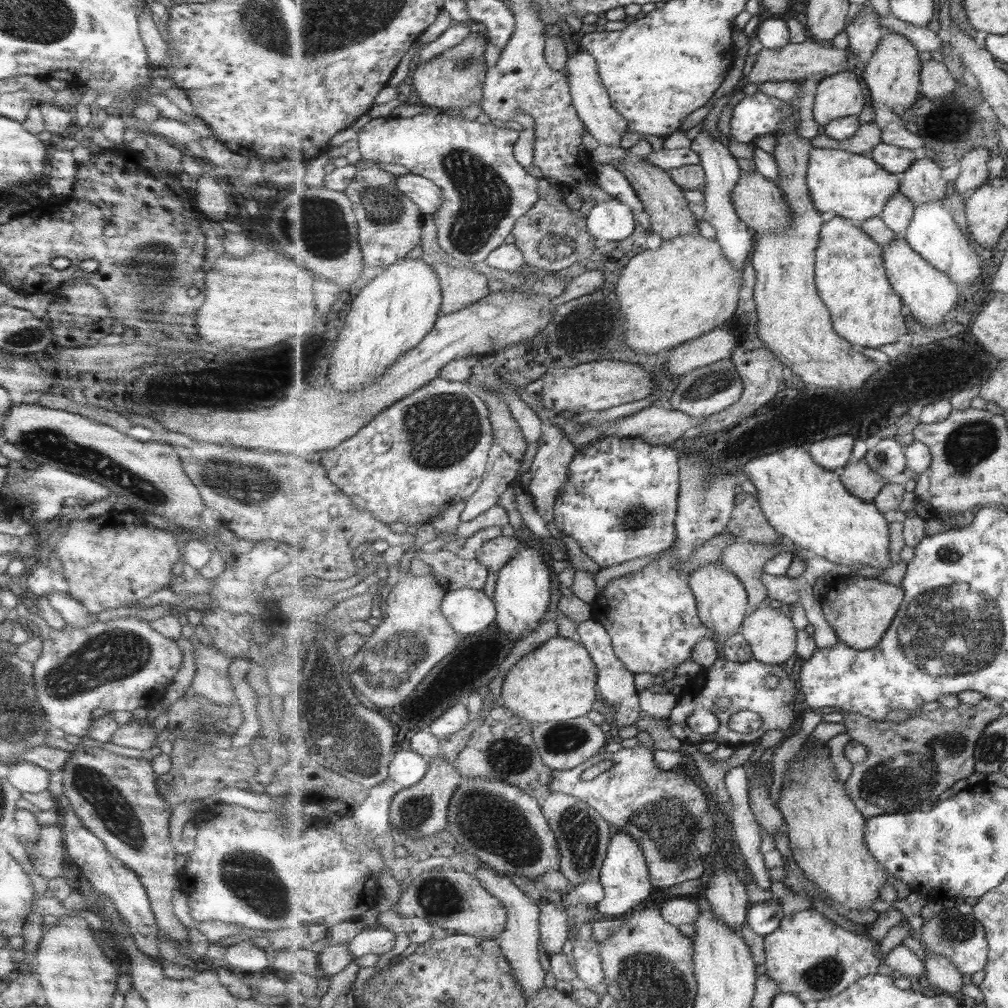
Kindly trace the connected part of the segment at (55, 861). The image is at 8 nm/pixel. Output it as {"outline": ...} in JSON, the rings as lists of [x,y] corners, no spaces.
{"outline":[[[58,824],[38,828],[34,847],[28,852],[27,858],[33,873],[39,874],[43,881],[63,876],[62,868],[66,867],[67,860]]]}

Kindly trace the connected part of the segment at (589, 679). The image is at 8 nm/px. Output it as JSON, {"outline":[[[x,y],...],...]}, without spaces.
{"outline":[[[558,635],[524,656],[505,677],[501,704],[533,724],[585,716],[597,701],[598,666],[579,641]]]}

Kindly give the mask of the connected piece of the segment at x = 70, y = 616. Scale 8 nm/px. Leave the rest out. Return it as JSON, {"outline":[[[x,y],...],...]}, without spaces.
{"outline":[[[50,592],[46,597],[51,608],[60,614],[67,626],[81,628],[89,626],[97,620],[95,615],[87,612],[82,604],[79,604],[66,592]]]}

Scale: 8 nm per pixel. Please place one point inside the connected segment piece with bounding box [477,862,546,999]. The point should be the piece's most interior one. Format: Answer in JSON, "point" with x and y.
{"point":[520,943]}

